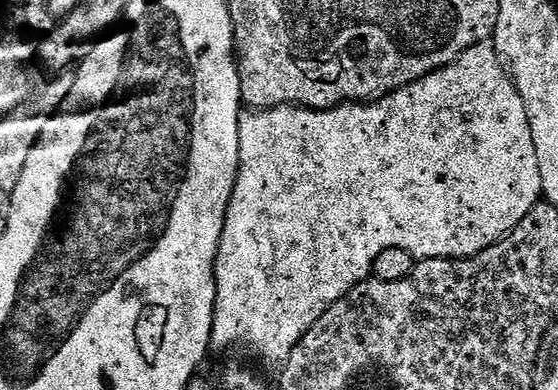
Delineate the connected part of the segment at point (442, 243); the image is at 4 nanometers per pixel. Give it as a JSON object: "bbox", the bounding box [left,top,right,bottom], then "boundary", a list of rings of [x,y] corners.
{"bbox":[211,41,542,368],"boundary":[[[490,41],[479,42],[462,54],[456,62],[451,62],[445,68],[373,102],[348,102],[341,106],[335,106],[332,110],[308,110],[288,105],[275,106],[272,110],[244,109],[239,115],[239,175],[235,181],[233,196],[221,232],[219,251],[215,257],[215,315],[211,329],[211,346],[219,350],[227,350],[230,346],[240,346],[241,349],[248,350],[249,353],[256,354],[257,357],[264,358],[267,362],[272,362],[275,368],[282,367],[287,357],[293,352],[293,348],[301,340],[301,336],[305,336],[305,332],[309,332],[309,328],[313,328],[313,324],[317,324],[317,320],[321,320],[321,316],[325,316],[325,312],[329,312],[329,308],[333,304],[337,304],[337,300],[341,300],[350,290],[357,288],[357,284],[372,277],[373,264],[377,260],[377,256],[381,256],[381,252],[385,252],[385,248],[401,248],[412,254],[417,260],[424,258],[472,258],[474,254],[479,254],[485,248],[492,246],[494,242],[500,242],[503,235],[510,234],[515,230],[517,224],[521,224],[521,220],[525,220],[525,216],[529,216],[529,212],[534,208],[536,202],[542,198],[541,168],[537,168],[537,148],[533,148],[533,132],[529,128],[529,116],[525,112],[525,104],[517,92],[515,81],[508,74],[507,67],[504,66],[502,58],[499,57],[499,53]]]}

